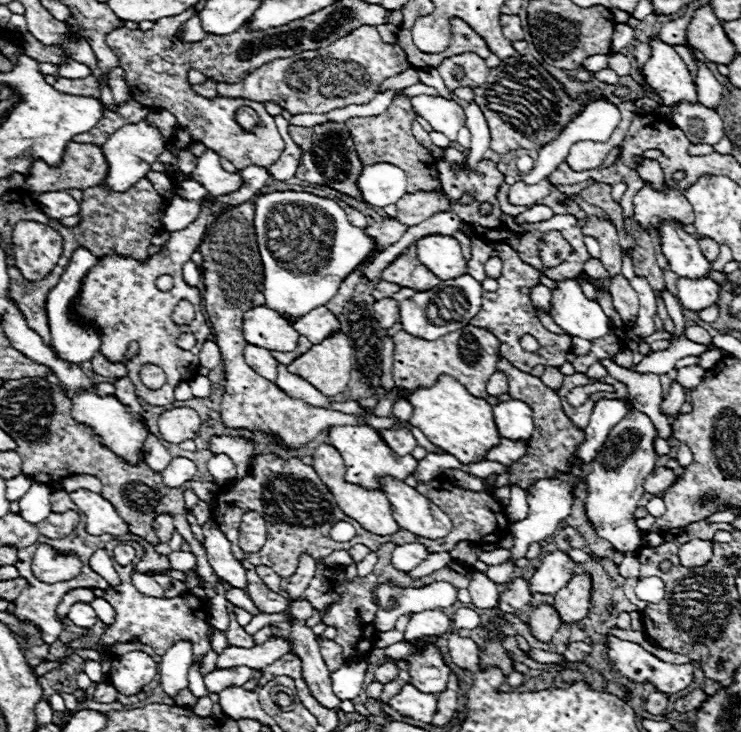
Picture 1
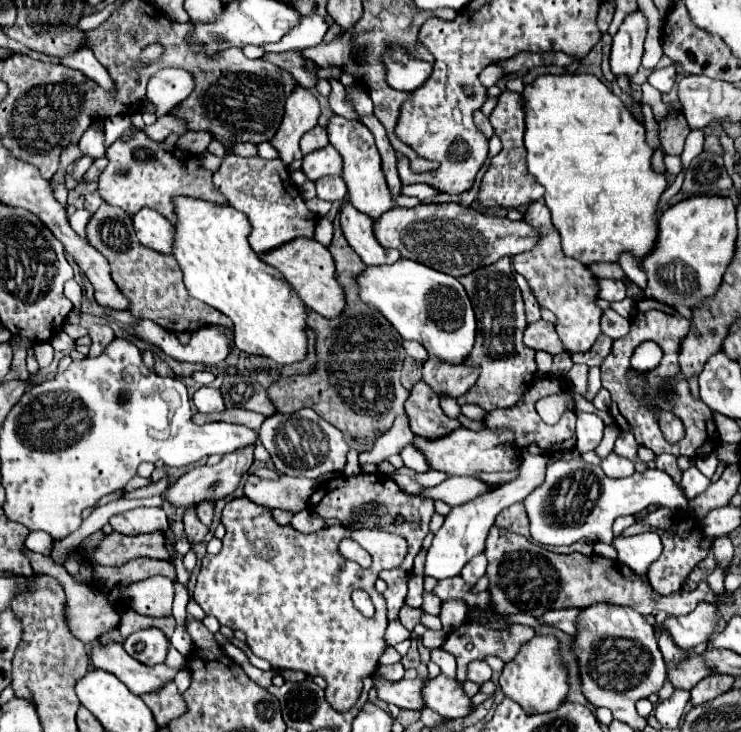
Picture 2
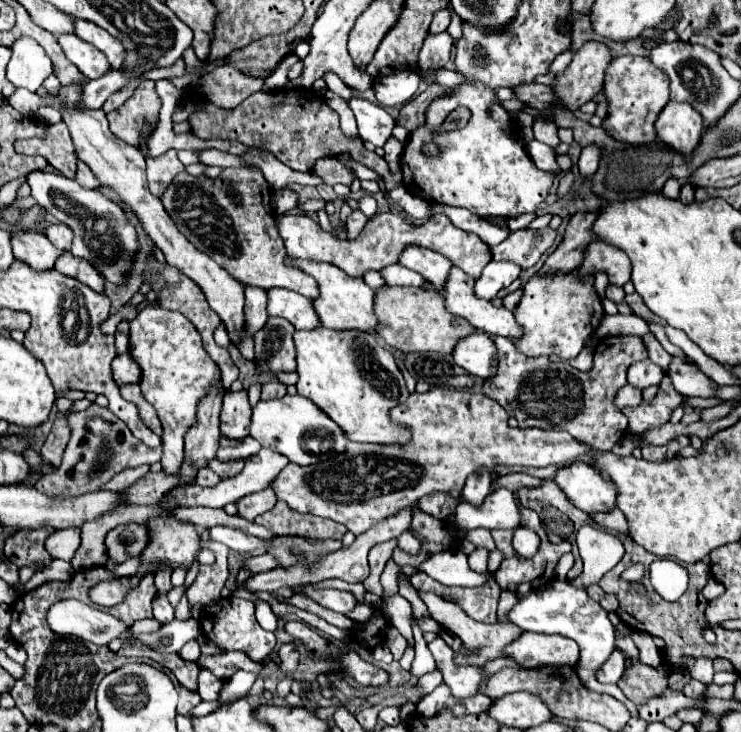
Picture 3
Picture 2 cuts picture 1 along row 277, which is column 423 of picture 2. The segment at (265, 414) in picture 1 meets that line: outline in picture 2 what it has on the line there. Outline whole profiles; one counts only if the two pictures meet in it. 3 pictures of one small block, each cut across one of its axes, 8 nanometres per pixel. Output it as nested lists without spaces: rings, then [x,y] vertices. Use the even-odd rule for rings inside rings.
[[[418,204],[416,208],[394,206],[374,222],[374,236],[386,248],[396,248],[402,258],[416,260],[454,278],[474,272],[502,256],[516,256],[534,248],[540,230],[530,228],[526,220],[508,220],[486,216],[460,204]]]

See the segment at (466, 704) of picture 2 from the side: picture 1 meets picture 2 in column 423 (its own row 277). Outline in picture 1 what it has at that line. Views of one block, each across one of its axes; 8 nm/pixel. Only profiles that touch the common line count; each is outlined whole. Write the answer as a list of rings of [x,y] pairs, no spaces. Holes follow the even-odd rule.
[[[662,224],[658,228],[660,248],[666,256],[672,272],[686,278],[702,278],[710,272],[708,260],[698,248],[698,242],[692,234],[684,230],[684,226],[674,228],[674,224]]]

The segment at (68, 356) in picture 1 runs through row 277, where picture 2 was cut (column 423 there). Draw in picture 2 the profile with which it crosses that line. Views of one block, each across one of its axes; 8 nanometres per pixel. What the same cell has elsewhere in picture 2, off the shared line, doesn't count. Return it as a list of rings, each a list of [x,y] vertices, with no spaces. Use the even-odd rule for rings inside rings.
[[[400,48],[392,50],[388,56],[384,56],[386,64],[386,76],[388,84],[396,90],[416,90],[420,88],[432,74],[432,66],[428,62],[422,62],[418,58],[408,58],[406,52]]]

